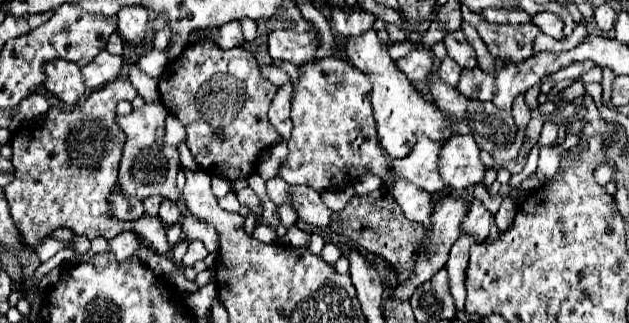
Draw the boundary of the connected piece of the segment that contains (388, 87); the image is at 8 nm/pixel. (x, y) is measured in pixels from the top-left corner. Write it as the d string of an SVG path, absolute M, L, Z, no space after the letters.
M370 29L360 37L346 39L344 53L346 53L348 61L354 67L358 67L360 71L364 71L370 77L370 83L372 83L372 107L374 107L374 117L376 117L376 125L378 125L378 141L380 141L380 147L392 159L406 157L412 151L418 133L430 135L430 139L440 141L440 143L446 143L450 139L452 123L454 123L450 119L450 115L446 117L444 111L440 111L434 103L426 101L414 89L414 85L406 79L406 75L390 59L386 45L380 43L380 39L376 37L376 31Z

